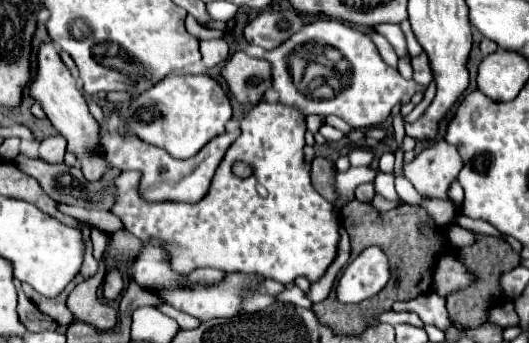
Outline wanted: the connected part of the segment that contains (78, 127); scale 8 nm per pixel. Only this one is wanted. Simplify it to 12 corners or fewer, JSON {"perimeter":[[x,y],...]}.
{"perimeter":[[55,45],[39,47],[29,93],[87,181],[107,169],[99,129]]}

